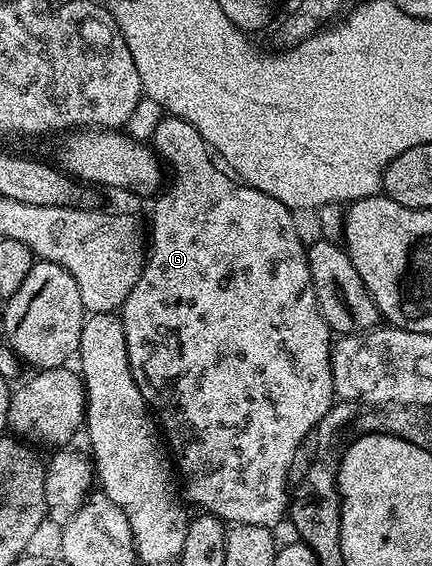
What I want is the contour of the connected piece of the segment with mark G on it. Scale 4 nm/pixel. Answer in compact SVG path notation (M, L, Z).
M165 115L157 123L149 141L156 154L169 166L169 184L154 198L156 201L155 210L151 213L151 233L149 229L149 256L137 283L129 291L121 306L129 367L133 371L133 379L145 399L148 410L153 414L165 438L165 444L177 470L178 480L181 482L182 496L190 504L192 501L197 507L196 510L211 513L224 523L256 525L274 530L275 525L285 521L285 514L289 509L287 472L293 461L293 455L296 454L301 441L312 436L311 428L328 416L337 401L331 370L333 334L319 310L313 279L309 275L307 245L299 234L298 227L295 226L296 214L287 209L285 203L273 199L273 195L265 195L265 191L257 191L244 185L226 168L218 164L215 166L211 162L212 150L205 143L205 139L201 139L193 123L180 117Z

